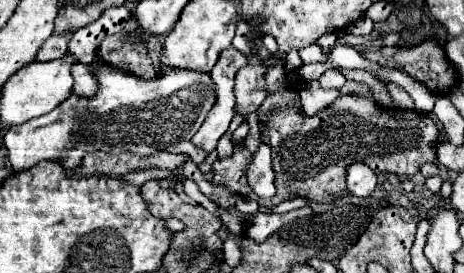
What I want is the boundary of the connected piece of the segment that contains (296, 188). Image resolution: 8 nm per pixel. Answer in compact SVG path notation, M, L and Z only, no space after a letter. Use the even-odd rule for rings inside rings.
M342 95L314 117L304 115L302 109L290 105L268 113L266 123L260 125L262 143L272 149L272 169L276 173L276 195L272 199L258 199L246 183L246 165L250 151L242 141L234 145L232 157L218 157L212 163L212 185L226 185L232 193L254 199L258 205L272 207L288 197L306 197L316 203L332 203L344 197L346 167L350 163L368 163L378 173L416 175L424 163L436 161L436 143L440 139L438 127L430 115L418 111L400 111L382 107L376 101L360 95Z

